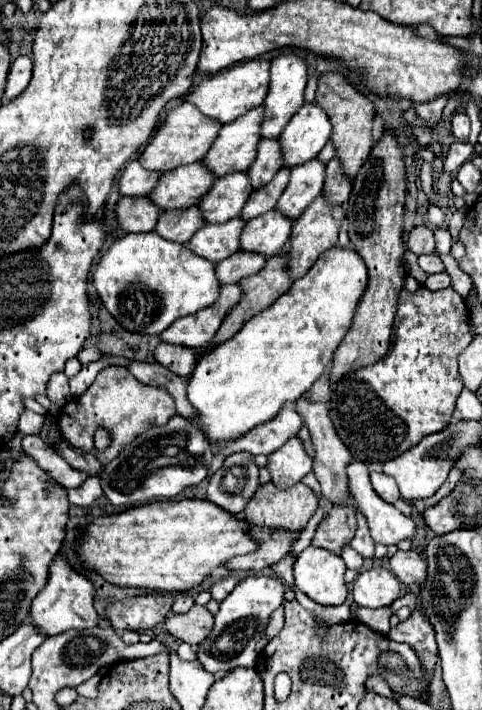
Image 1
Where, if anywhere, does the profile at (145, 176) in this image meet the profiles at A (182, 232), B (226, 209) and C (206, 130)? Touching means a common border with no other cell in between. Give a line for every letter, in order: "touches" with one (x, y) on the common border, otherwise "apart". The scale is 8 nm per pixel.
A: apart
B: apart
C: touches (147, 169)

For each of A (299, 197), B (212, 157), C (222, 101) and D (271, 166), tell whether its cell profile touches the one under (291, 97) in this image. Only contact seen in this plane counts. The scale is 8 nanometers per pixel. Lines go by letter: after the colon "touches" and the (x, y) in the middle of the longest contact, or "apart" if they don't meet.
A: apart
B: touches (260, 123)
C: touches (267, 84)
D: touches (268, 139)

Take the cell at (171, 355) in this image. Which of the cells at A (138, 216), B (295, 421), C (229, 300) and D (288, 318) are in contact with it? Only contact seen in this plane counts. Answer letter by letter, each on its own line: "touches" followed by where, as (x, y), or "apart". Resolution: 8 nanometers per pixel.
A: apart
B: apart
C: touches (178, 345)
D: touches (194, 367)

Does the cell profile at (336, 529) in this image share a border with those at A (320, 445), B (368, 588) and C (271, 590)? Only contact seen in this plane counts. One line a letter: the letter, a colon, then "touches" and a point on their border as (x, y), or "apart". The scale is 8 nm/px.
A: touches (342, 504)
B: apart
C: apart

